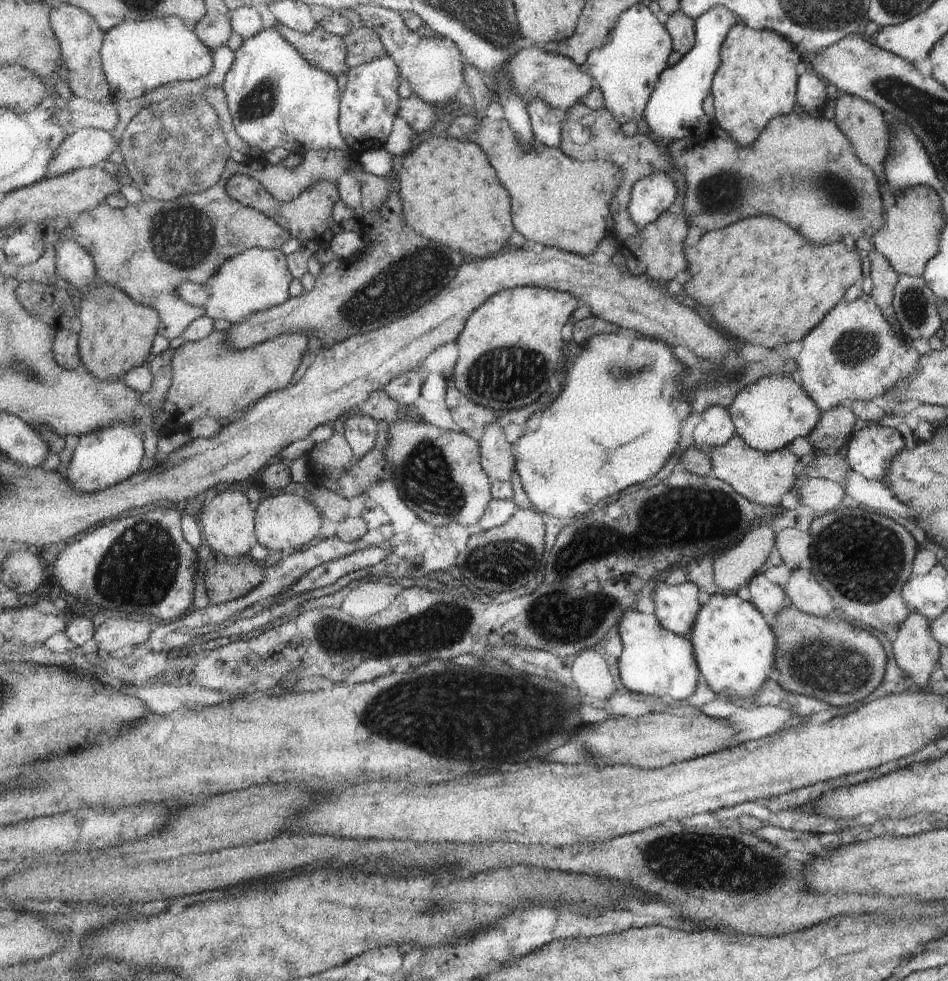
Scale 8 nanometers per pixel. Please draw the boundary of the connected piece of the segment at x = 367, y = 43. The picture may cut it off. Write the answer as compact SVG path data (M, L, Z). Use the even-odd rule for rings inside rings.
M365 26L354 28L348 36L344 37L344 40L346 48L349 49L346 58L349 68L387 55L380 37Z

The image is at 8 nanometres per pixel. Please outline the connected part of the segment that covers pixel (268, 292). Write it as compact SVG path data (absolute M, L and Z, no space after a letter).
M254 247L230 260L205 285L185 282L175 288L179 302L204 307L211 319L239 323L256 313L280 306L290 300L289 288L293 274L287 266L287 256L281 250Z

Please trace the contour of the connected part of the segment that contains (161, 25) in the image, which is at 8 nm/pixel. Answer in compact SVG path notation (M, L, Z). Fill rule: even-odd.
M171 16L163 19L128 21L107 31L102 47L102 64L110 82L113 99L133 100L173 82L197 80L201 76L207 76L213 70L213 56L211 50L198 38L192 25L181 18Z

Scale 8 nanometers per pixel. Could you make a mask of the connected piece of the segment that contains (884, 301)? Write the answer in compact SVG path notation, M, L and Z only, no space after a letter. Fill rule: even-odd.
M875 249L869 251L867 256L871 263L869 277L873 283L870 296L890 328L897 331L897 334L903 338L903 332L898 328L897 320L891 309L892 291L896 284L897 274L891 269L887 260Z

